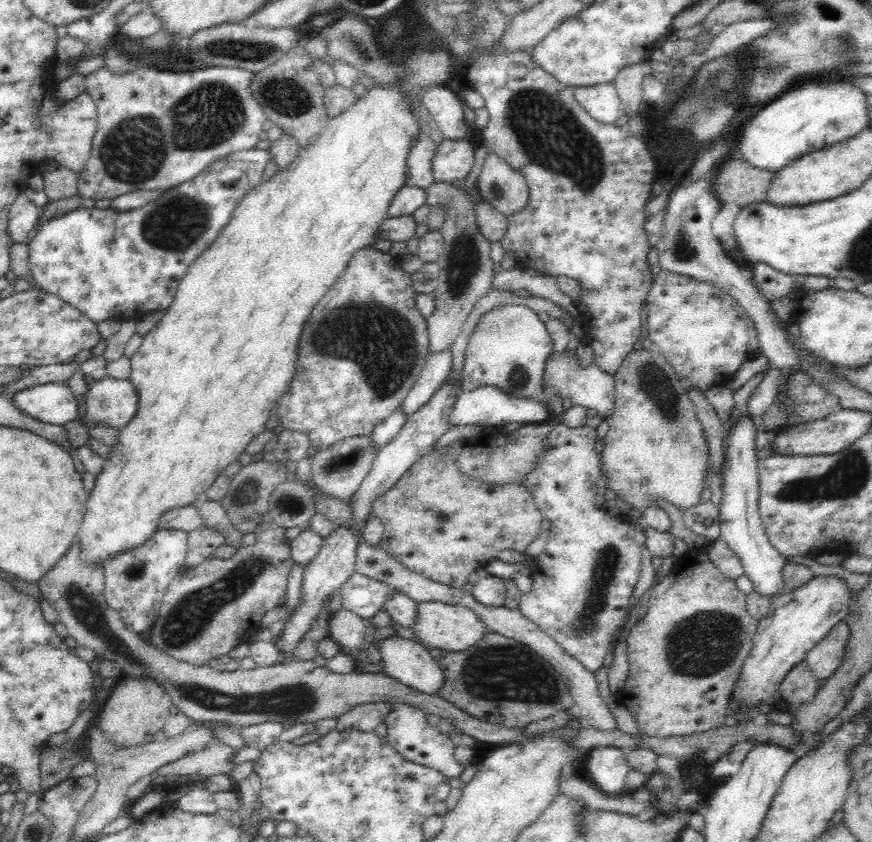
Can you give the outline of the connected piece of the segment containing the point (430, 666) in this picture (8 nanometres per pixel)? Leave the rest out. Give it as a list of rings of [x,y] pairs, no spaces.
[[[390,635],[382,637],[377,642],[377,649],[380,653],[381,662],[383,662],[383,673],[405,686],[414,688],[424,694],[435,695],[438,688],[442,688],[444,675],[441,666],[434,660],[430,649],[416,639]]]

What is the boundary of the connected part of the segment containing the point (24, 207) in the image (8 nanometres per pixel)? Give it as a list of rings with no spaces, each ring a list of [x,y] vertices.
[[[21,190],[12,202],[9,213],[9,232],[15,243],[28,243],[28,234],[35,228],[39,215],[39,207]]]

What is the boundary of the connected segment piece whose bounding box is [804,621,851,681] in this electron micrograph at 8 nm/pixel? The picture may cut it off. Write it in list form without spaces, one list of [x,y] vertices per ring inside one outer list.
[[[846,621],[838,622],[816,646],[806,653],[804,659],[818,681],[830,678],[840,666],[848,639],[851,637],[849,627]]]

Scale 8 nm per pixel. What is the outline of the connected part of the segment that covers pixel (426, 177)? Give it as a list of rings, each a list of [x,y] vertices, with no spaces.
[[[418,131],[405,158],[404,182],[406,186],[426,190],[433,182],[431,158],[437,144],[425,132]]]

